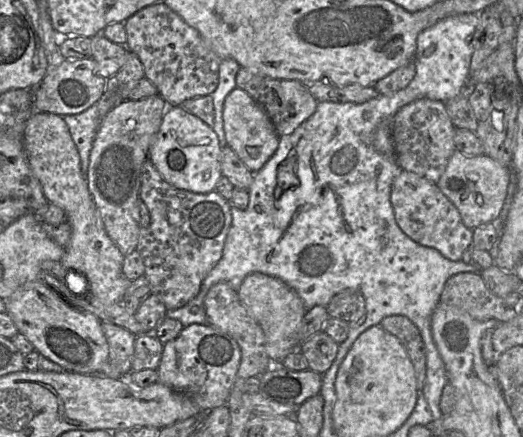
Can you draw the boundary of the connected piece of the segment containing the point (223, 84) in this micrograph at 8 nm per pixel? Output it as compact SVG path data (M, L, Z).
M231 58L222 59L219 65L219 80L215 91L212 93L214 105L214 126L220 149L227 146L223 125L223 107L227 95L236 88L236 76L240 65Z

